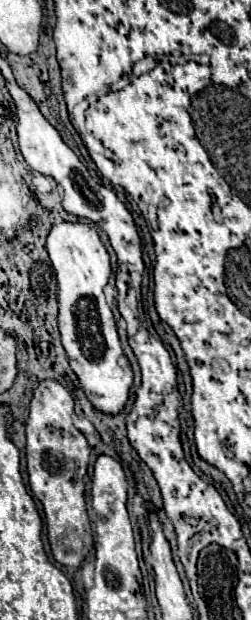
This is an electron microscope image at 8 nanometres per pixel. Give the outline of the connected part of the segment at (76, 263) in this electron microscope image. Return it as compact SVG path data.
M62 220L54 224L48 234L46 248L58 278L58 330L70 368L78 376L86 398L98 412L110 416L120 414L128 402L134 372L124 356L112 310L104 298L104 286L112 272L110 256L100 242L98 232L80 222Z

